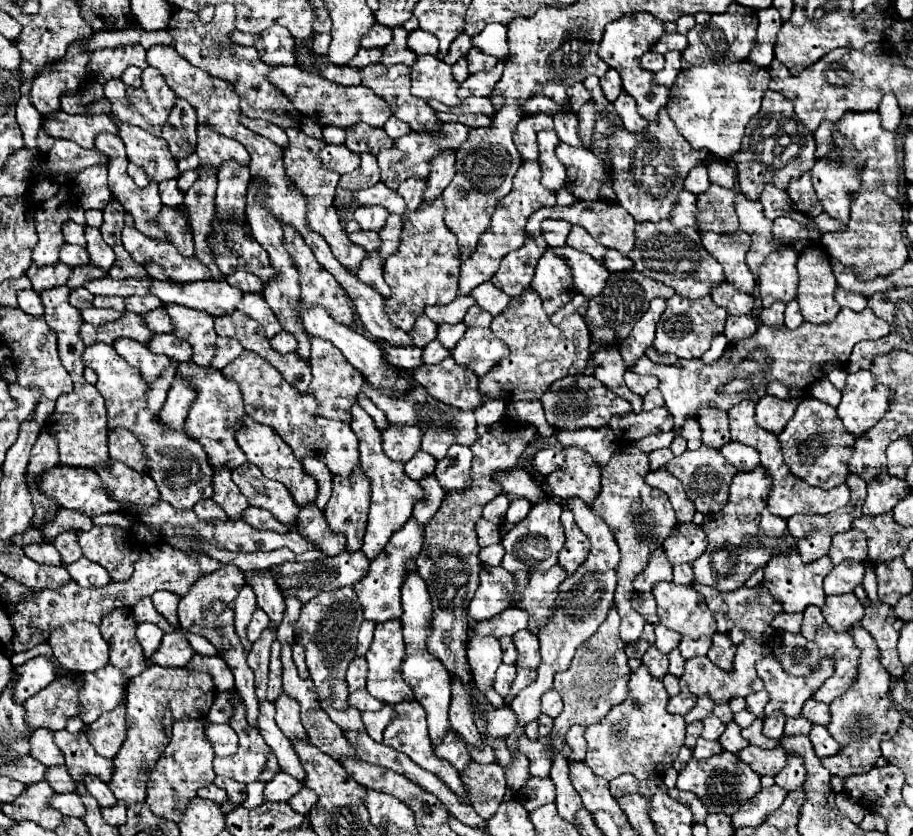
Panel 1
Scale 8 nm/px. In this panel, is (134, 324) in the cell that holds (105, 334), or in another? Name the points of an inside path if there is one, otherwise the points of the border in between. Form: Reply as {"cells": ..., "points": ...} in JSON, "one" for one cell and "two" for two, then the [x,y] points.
{"cells":"one","points":[[129,323]]}

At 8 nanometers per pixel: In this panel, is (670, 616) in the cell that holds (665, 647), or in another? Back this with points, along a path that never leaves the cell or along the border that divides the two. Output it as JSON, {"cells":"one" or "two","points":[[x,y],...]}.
{"cells":"two","points":[[660,623],[663,624],[663,626],[666,626],[667,628],[670,628],[671,630],[678,632],[679,634],[681,634],[682,637]]}

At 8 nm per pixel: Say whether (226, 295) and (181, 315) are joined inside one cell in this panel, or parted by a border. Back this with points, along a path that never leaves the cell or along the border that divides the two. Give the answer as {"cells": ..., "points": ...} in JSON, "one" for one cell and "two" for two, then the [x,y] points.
{"cells":"two","points":[[164,306],[165,304],[185,305],[193,308],[193,310],[200,310],[210,314],[213,320]]}

